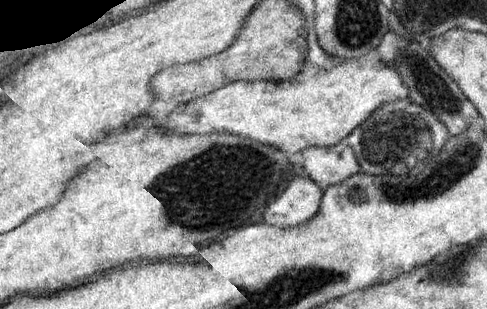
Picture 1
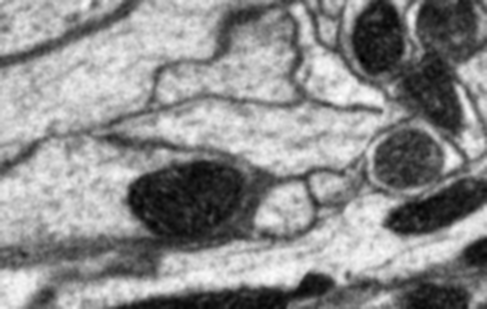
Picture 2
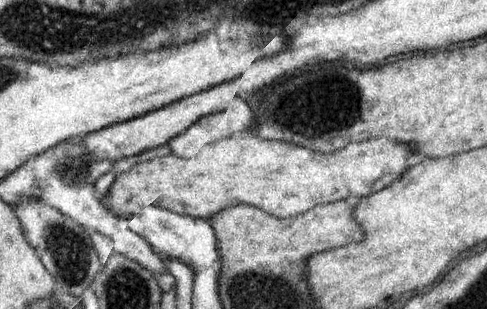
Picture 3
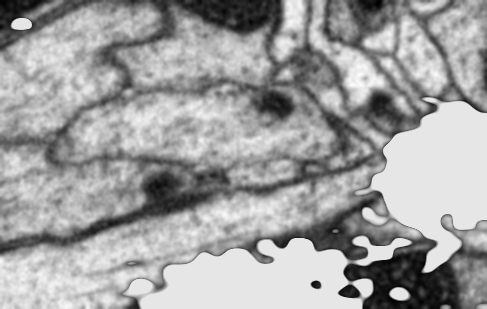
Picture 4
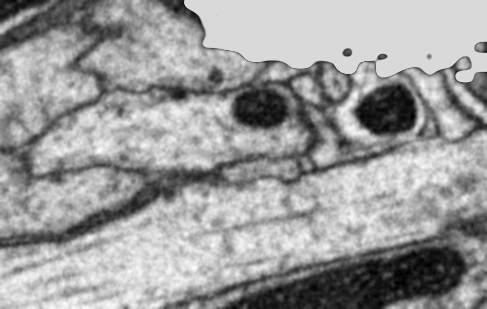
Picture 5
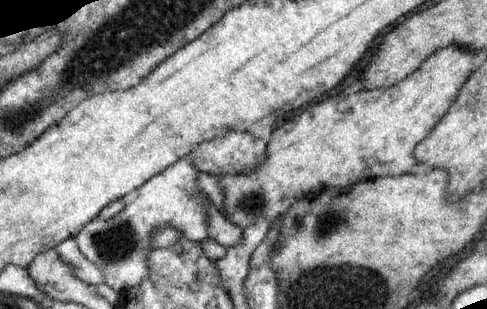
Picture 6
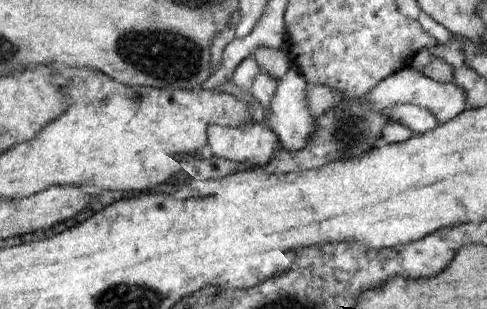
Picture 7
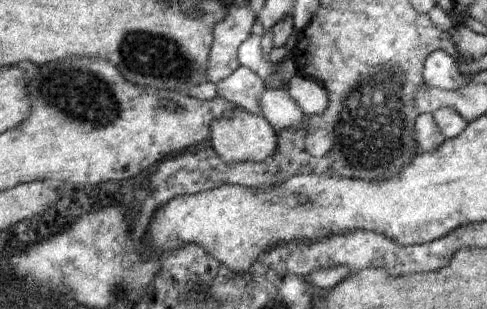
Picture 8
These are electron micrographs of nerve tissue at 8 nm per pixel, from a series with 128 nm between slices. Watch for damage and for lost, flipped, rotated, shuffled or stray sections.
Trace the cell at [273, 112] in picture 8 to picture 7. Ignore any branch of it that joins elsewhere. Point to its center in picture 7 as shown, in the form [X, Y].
[289, 116]

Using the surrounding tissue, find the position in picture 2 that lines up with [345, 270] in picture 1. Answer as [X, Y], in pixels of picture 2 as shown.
[336, 286]

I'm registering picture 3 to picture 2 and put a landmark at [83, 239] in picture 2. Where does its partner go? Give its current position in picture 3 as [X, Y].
[399, 58]

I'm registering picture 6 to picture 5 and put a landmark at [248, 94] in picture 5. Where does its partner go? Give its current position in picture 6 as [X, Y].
[260, 213]

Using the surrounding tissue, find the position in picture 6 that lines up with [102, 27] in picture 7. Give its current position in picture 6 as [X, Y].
[410, 224]

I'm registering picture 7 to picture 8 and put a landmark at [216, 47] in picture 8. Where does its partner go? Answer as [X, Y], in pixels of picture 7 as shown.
[208, 41]

